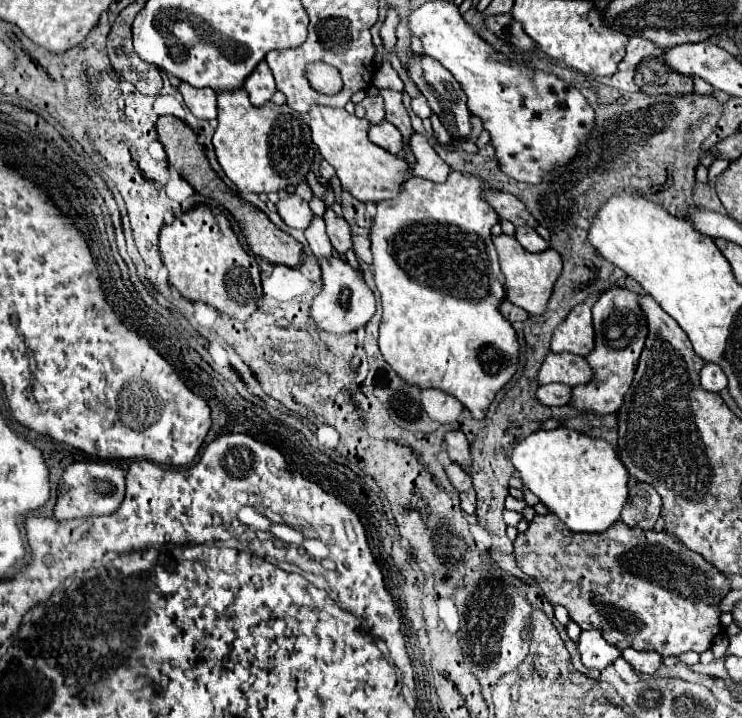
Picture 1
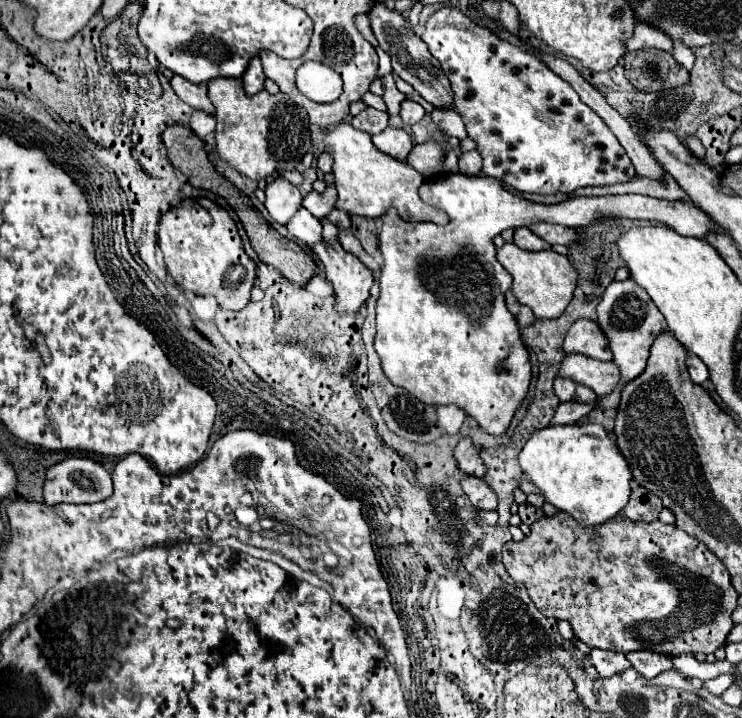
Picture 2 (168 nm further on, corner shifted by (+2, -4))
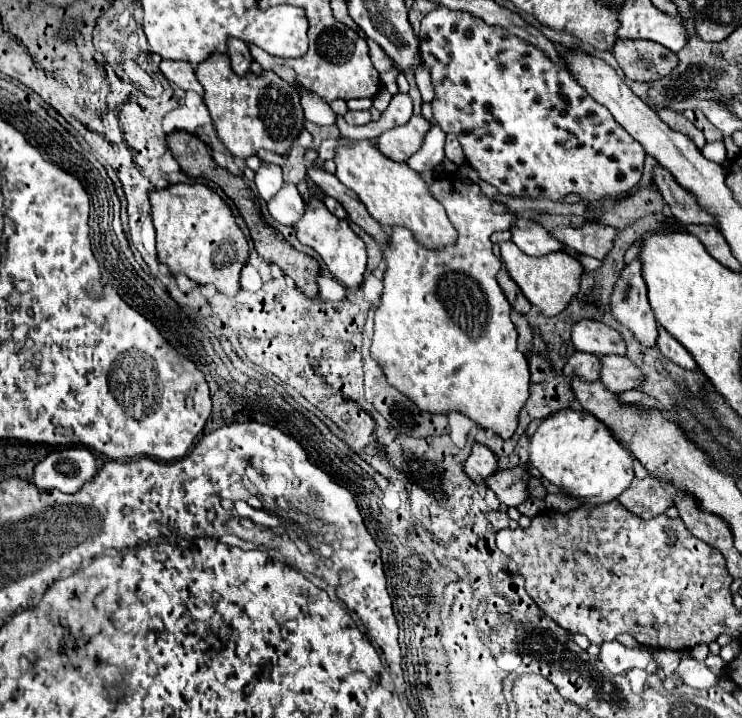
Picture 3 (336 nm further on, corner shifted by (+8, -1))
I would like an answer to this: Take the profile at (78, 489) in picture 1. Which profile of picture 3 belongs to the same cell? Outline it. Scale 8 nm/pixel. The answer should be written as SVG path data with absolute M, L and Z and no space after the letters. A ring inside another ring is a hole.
M71 447L49 453L37 463L33 483L43 491L59 489L63 493L75 493L97 473L95 457L85 447Z

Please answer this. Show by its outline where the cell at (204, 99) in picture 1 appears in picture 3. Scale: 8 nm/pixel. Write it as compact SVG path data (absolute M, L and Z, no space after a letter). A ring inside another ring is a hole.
M163 59L159 67L161 67L161 73L169 81L173 81L175 85L179 85L181 89L185 89L185 91L191 89L191 91L203 95L203 87L199 85L193 67L187 61L169 61L169 59Z

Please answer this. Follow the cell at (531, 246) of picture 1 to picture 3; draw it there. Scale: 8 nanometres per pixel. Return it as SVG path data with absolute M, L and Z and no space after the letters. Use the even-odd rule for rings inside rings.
M517 221L511 229L513 243L523 249L523 253L531 257L543 257L553 251L561 251L563 243L557 241L547 229L543 229L537 221Z

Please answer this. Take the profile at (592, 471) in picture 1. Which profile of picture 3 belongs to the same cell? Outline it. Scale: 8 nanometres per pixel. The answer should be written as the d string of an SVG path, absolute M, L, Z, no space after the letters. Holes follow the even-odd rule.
M561 409L549 417L545 417L533 437L529 439L529 465L537 467L541 475L557 485L561 493L567 493L571 497L577 497L585 505L603 505L613 499L617 499L633 481L635 457L613 437L613 433L607 429L603 421L599 421L595 415L587 411L573 411L573 409Z

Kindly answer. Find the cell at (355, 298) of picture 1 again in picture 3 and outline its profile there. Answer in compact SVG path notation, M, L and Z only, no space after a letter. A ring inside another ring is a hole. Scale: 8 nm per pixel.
M309 199L305 203L305 213L299 219L299 223L295 225L297 231L297 239L303 245L313 247L323 263L327 265L327 269L331 271L331 275L339 281L343 281L345 287L353 289L359 287L363 281L363 273L365 273L365 261L367 261L367 251L365 251L365 243L353 233L353 229L349 227L347 219L339 219L333 213L329 213L329 209L325 209L325 203L321 199Z

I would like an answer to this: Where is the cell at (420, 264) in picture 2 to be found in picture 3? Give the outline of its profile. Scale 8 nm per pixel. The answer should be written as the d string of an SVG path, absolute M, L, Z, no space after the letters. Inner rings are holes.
M437 179L431 185L431 193L437 201L443 203L443 207L447 209L447 215L453 217L453 225L459 231L457 243L455 245L447 245L441 251L429 251L423 245L419 245L413 237L413 233L405 227L393 227L393 235L391 235L391 243L383 249L385 253L385 261L387 261L387 271L385 271L385 289L381 295L381 305L375 311L375 335L373 335L373 345L371 345L371 355L373 359L377 359L377 363L383 367L387 381L401 391L405 397L409 397L421 411L433 411L433 413L449 413L449 411L459 411L463 415L467 415L469 419L473 419L475 423L479 423L485 429L493 429L501 439L511 439L511 435L517 429L517 415L523 407L523 403L529 397L529 365L523 353L517 351L517 331L515 325L511 323L509 315L511 315L511 305L505 299L495 275L497 269L501 269L501 261L493 255L491 251L491 233L495 231L507 231L511 227L511 223L515 219L519 219L515 213L511 213L503 203L497 203L489 197L485 197L479 189L479 185L475 183L463 183L459 179Z

